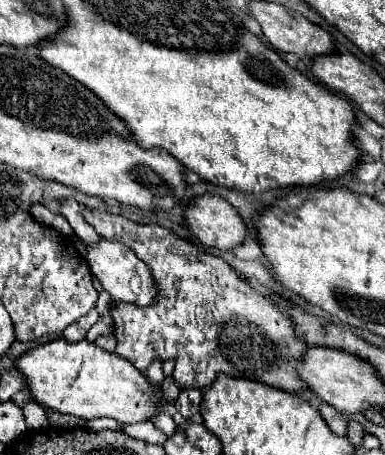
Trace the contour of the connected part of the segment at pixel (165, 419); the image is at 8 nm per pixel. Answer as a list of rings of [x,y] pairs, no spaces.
[[[161,407],[161,409],[159,409],[159,413],[155,415],[155,419],[151,419],[151,423],[153,423],[155,427],[159,427],[165,435],[171,435],[171,433],[173,433],[173,429],[175,429],[175,423],[173,423],[171,415],[165,411],[165,407]]]

